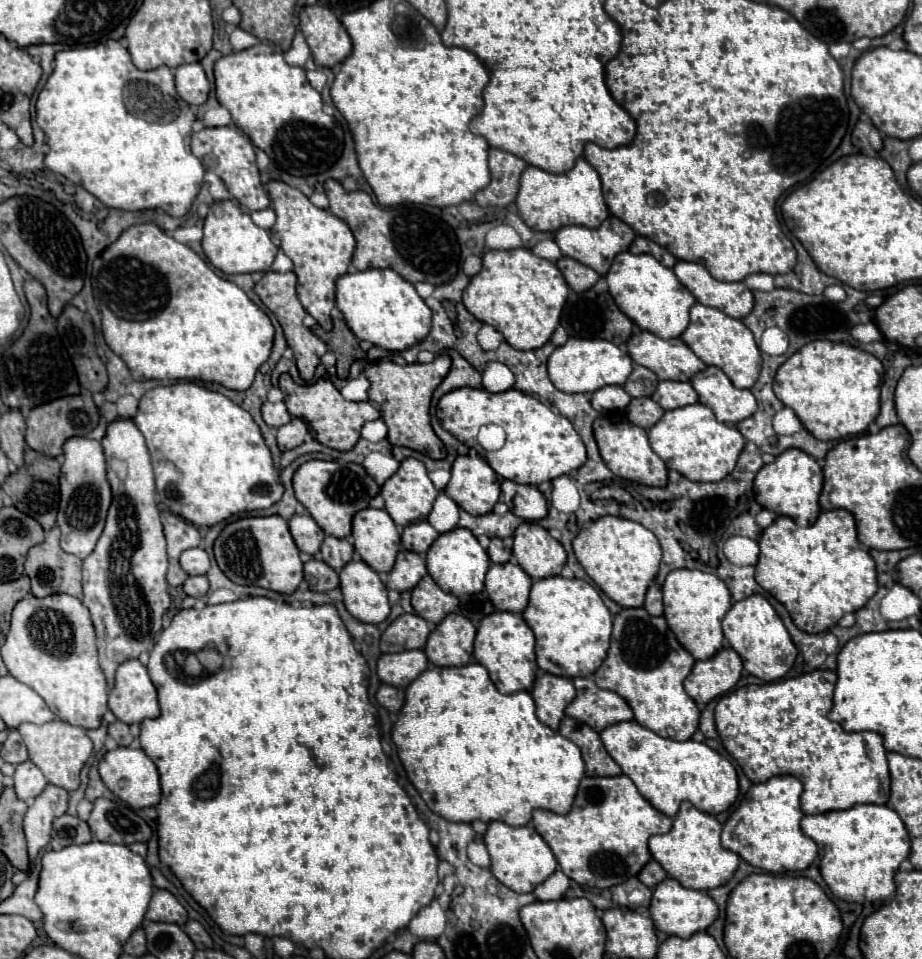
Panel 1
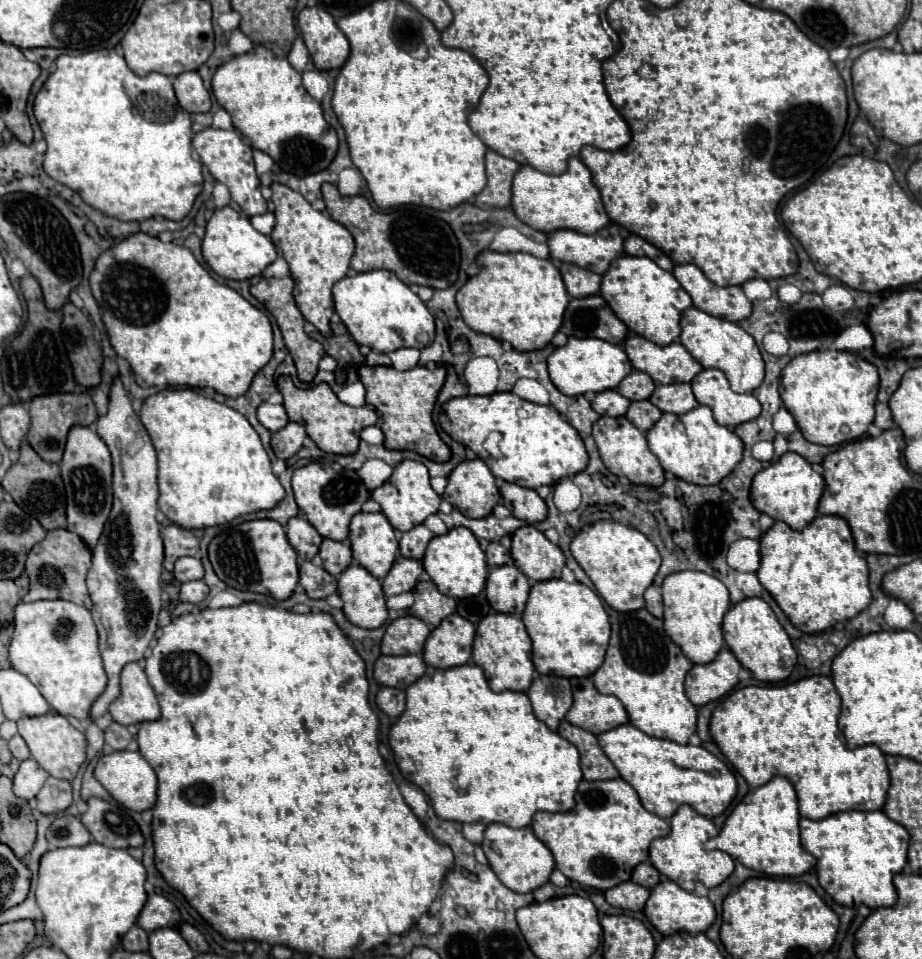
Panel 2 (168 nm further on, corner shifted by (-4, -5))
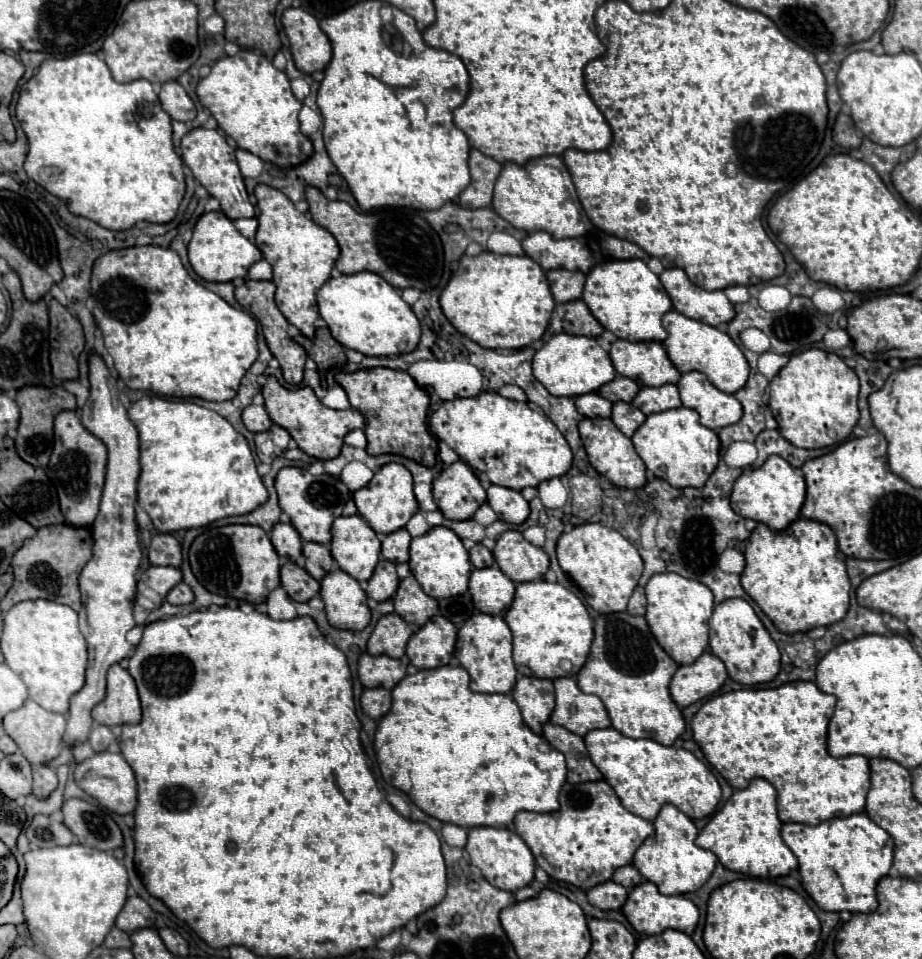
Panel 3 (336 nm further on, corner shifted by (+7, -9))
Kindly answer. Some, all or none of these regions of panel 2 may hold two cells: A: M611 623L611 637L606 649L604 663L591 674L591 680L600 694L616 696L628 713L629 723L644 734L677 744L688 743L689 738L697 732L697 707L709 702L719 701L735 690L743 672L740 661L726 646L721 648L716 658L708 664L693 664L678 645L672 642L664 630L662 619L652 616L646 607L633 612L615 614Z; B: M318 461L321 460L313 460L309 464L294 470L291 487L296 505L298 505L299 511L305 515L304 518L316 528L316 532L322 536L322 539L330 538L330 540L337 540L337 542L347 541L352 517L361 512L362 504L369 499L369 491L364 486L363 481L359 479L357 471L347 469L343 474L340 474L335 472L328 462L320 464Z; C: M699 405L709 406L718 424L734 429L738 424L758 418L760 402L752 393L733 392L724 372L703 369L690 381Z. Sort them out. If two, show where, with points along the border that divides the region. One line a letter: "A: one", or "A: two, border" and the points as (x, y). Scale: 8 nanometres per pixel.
A: two, border (693, 664), (685, 675), (683, 688), (686, 697), (696, 707)
B: one
C: one

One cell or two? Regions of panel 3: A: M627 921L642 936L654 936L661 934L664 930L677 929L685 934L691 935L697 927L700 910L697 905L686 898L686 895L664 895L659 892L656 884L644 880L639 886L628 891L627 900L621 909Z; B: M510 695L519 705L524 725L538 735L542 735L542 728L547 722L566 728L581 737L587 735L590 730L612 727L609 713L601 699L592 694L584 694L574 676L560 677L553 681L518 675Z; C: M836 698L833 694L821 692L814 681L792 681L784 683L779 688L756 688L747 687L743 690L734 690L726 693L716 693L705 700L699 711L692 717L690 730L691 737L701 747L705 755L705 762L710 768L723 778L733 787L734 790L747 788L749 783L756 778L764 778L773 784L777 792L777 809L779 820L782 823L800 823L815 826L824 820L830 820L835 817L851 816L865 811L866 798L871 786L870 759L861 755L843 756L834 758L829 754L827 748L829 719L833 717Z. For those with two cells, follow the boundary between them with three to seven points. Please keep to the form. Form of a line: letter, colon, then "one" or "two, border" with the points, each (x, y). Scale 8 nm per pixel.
A: one
B: two, border (554, 681), (555, 705), (550, 713), (550, 721)
C: one

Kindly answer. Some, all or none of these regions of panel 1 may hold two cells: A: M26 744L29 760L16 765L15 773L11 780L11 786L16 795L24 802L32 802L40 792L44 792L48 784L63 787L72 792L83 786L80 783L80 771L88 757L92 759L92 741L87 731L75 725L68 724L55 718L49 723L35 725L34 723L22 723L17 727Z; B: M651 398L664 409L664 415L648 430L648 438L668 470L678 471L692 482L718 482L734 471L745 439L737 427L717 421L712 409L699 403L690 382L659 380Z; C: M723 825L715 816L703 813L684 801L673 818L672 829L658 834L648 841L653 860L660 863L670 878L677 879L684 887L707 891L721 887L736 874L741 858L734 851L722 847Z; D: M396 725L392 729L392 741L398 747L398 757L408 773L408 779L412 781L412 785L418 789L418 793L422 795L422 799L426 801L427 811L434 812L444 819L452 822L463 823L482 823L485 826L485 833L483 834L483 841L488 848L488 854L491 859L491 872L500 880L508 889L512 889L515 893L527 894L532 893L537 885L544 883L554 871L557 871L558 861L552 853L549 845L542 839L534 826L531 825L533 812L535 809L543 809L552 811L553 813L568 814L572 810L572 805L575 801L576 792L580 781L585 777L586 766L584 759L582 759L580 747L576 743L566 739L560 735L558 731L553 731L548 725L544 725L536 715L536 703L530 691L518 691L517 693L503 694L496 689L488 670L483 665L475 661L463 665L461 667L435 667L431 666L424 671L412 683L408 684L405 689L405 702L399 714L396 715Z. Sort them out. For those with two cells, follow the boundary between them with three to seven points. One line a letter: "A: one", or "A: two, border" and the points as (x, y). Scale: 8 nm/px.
A: two, border (29, 759), (40, 771), (48, 783)
B: two, border (698, 403), (694, 402), (664, 412)
C: one
D: two, border (530, 825), (514, 826), (501, 820), (492, 820), (485, 826)

